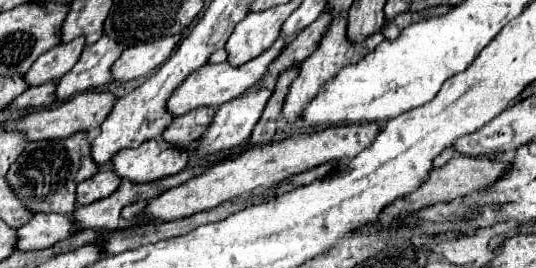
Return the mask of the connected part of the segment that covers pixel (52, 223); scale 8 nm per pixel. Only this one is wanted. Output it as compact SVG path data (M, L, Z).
M55 212L51 214L35 214L25 226L17 230L17 248L21 250L43 250L51 248L51 244L57 244L59 240L65 240L67 236L73 236L73 232L79 232L75 228L73 214L59 216Z

